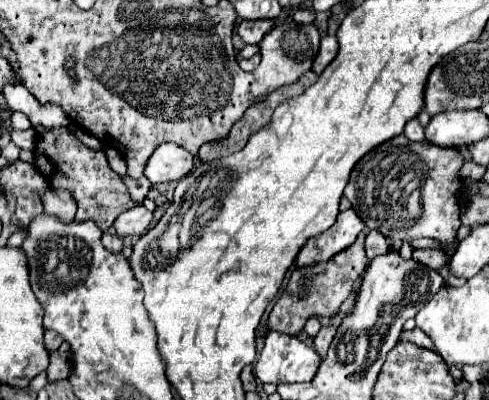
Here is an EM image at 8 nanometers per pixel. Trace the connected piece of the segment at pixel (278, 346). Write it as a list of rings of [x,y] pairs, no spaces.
[[[268,331],[254,373],[262,383],[298,383],[310,381],[316,375],[318,363],[318,355],[302,339]]]

